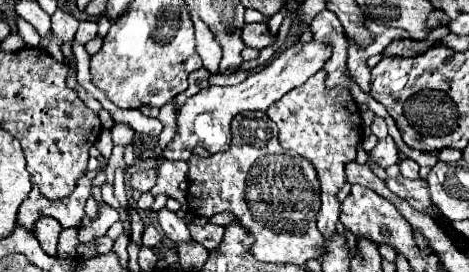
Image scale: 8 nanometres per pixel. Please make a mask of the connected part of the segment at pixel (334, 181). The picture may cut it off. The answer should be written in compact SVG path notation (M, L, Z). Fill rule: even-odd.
M319 70L299 88L287 92L281 100L267 108L267 116L279 126L279 142L285 150L309 158L315 164L321 182L321 210L317 214L317 228L325 238L323 254L331 238L337 234L339 200L337 192L345 182L345 164L355 160L355 146L361 142L361 112L353 96L343 88L325 88L325 72Z

